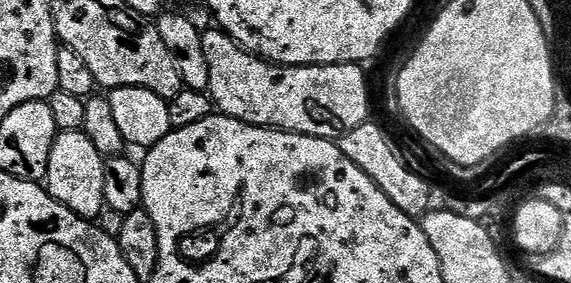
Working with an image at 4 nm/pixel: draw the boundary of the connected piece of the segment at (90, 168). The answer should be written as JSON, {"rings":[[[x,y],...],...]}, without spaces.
{"rings":[[[83,130],[59,133],[48,159],[46,187],[49,194],[82,219],[95,221],[96,215],[106,208],[102,190],[102,182],[106,178],[104,161],[105,157],[101,156]]]}

